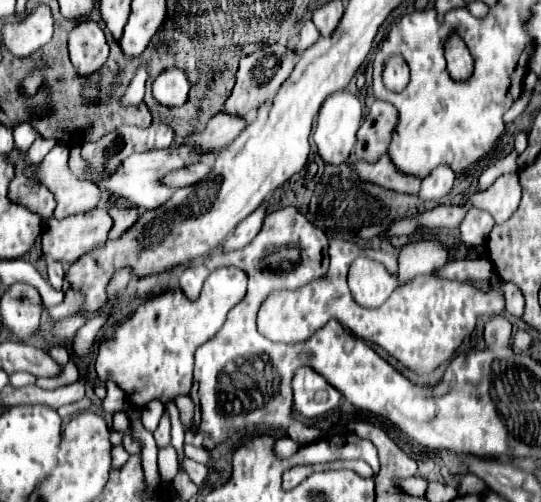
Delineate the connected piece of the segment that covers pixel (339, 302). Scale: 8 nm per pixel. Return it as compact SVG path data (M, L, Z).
M332 238L328 249L328 274L296 290L272 292L258 310L256 324L260 334L272 342L298 344L306 342L330 318L338 318L346 328L352 330L354 336L382 346L404 366L418 372L432 372L440 362L446 362L454 356L454 350L468 334L472 334L482 314L491 317L504 312L502 290L498 294L498 290L492 286L486 292L480 292L468 282L440 280L432 274L418 276L412 280L412 284L398 288L380 308L364 308L356 304L346 282L348 268L358 258L358 252L360 248L354 242Z

